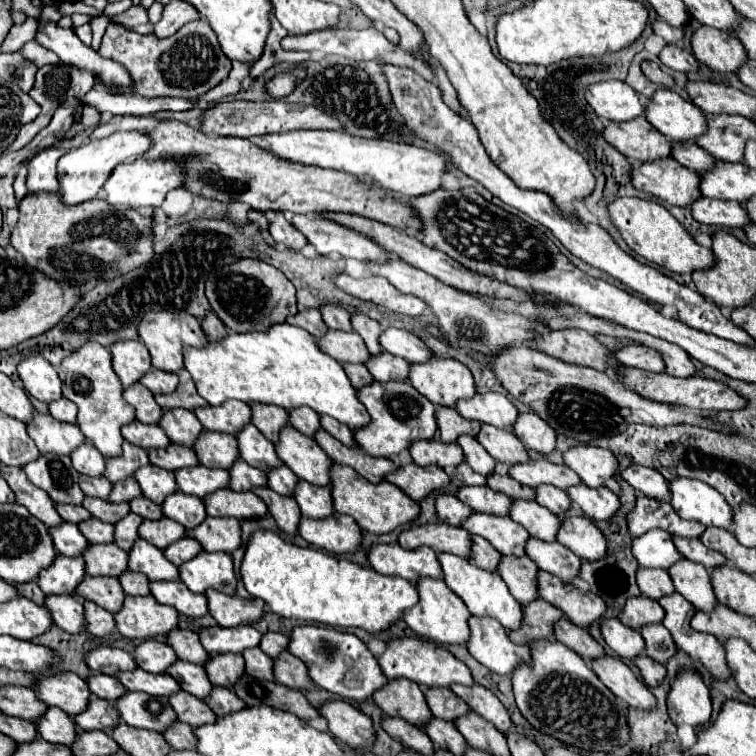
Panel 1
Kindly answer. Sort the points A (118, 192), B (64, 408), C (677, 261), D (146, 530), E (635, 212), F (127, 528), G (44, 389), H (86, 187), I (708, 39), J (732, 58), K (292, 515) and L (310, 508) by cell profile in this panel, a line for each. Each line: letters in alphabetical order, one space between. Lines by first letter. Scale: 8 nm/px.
A
B
C E
D
F
G
H
I J
K
L

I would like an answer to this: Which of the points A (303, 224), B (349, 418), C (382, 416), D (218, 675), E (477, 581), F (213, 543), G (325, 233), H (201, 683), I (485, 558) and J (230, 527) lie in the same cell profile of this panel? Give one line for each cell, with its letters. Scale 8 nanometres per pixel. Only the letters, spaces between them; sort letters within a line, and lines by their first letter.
A G
B
C
D
E
F J
H
I

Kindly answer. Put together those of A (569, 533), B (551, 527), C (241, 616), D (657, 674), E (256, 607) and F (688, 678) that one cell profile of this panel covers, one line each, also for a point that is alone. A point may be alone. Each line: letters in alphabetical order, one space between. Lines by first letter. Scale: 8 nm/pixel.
A
B
C E
D
F

